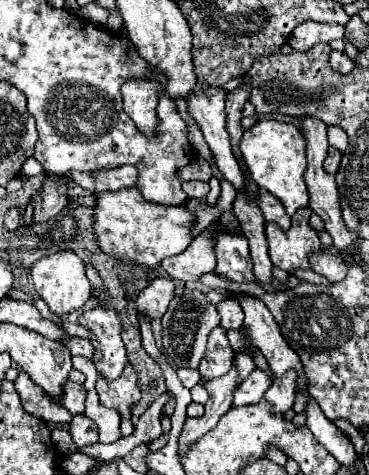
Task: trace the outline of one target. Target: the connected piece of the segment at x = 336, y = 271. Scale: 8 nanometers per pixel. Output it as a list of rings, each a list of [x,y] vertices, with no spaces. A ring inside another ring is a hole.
[[[320,250],[320,252],[312,254],[310,256],[310,266],[312,266],[314,272],[322,274],[330,282],[342,282],[346,278],[346,272],[348,272],[348,266],[340,258],[340,254],[330,254],[326,250]]]

